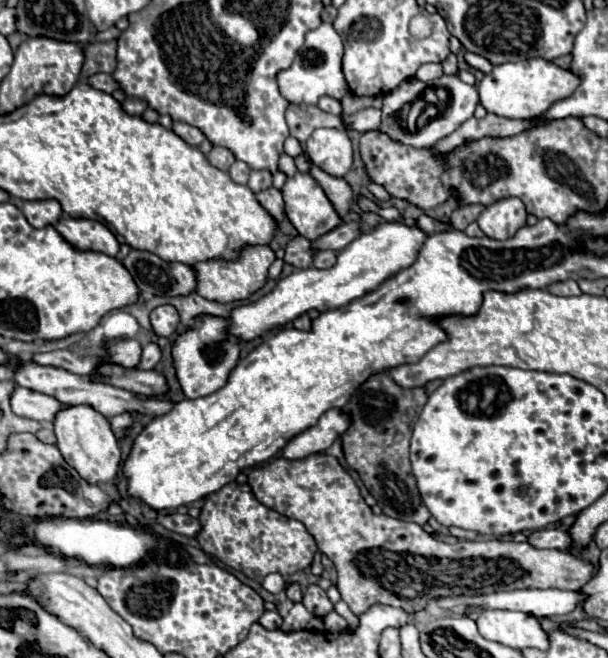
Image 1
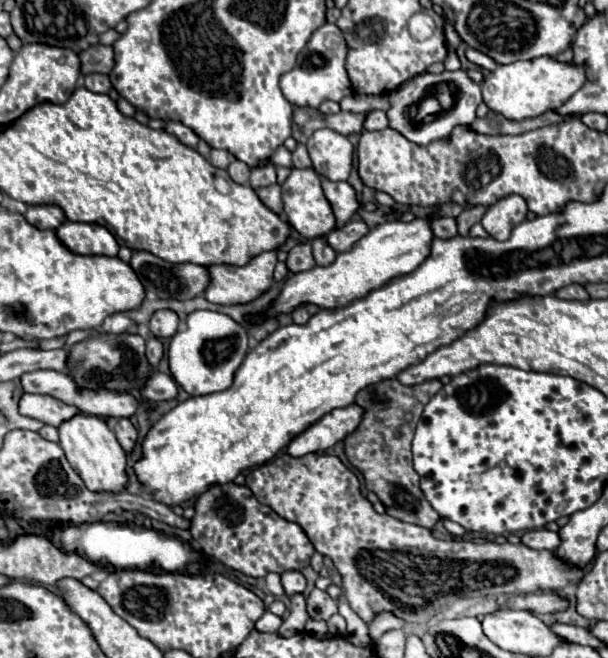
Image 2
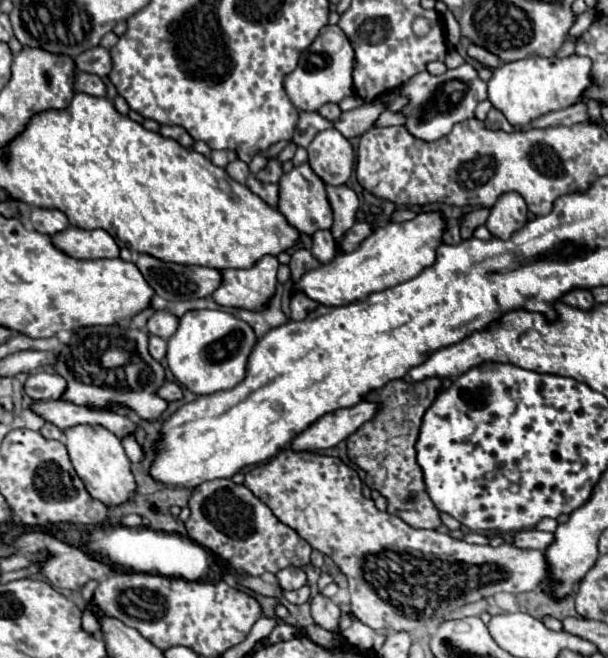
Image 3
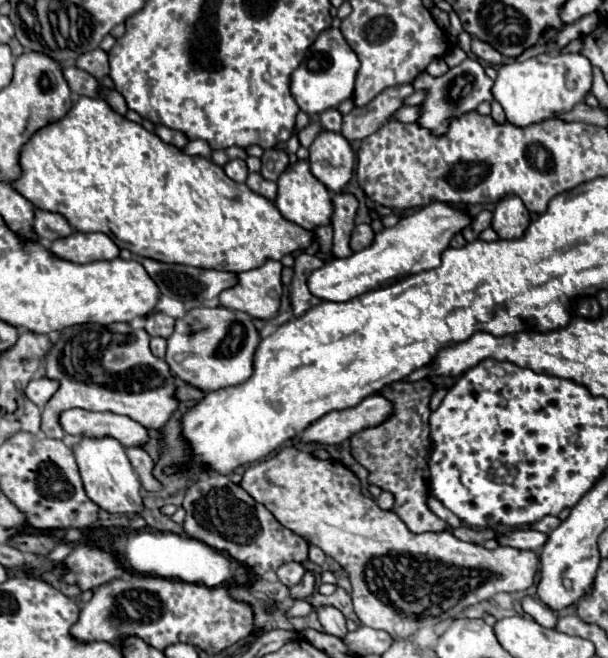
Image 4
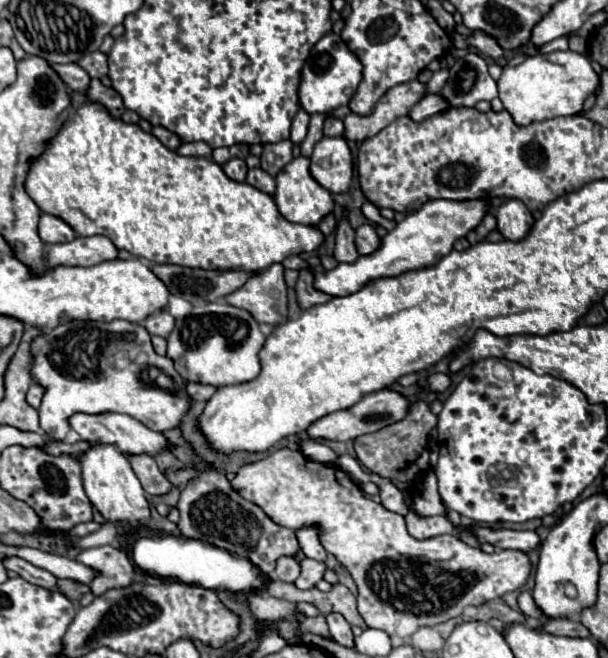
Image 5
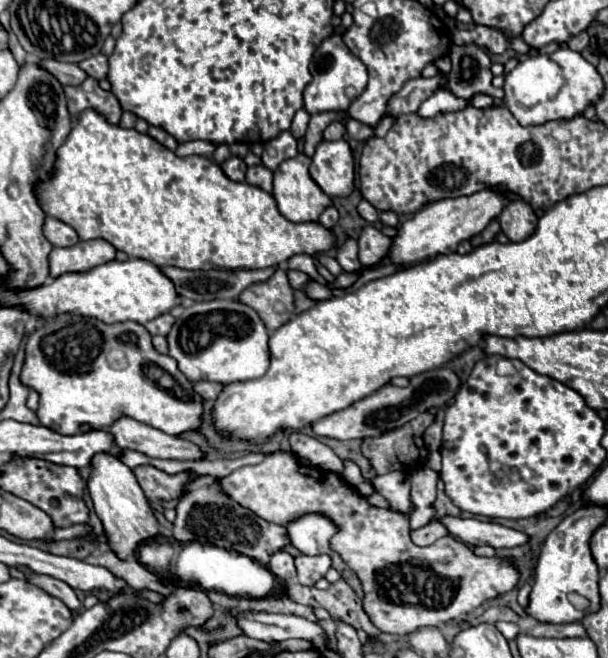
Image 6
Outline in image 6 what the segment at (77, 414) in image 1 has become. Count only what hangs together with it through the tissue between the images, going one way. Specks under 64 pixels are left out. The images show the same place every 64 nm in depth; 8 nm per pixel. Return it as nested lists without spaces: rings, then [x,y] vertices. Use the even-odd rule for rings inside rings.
[[[110,452],[94,454],[88,466],[86,474],[86,490],[90,492],[90,498],[94,502],[94,510],[98,518],[104,524],[104,532],[108,534],[108,544],[118,552],[118,556],[128,558],[134,556],[138,544],[142,540],[154,538],[158,534],[158,522],[154,518],[154,512],[134,476],[134,472],[116,456]]]

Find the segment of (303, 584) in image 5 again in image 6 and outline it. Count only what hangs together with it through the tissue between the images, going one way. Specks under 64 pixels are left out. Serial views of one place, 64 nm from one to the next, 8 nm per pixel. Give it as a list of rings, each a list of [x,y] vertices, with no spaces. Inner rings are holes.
[[[298,556],[296,570],[298,582],[304,586],[314,586],[330,568],[330,556]]]

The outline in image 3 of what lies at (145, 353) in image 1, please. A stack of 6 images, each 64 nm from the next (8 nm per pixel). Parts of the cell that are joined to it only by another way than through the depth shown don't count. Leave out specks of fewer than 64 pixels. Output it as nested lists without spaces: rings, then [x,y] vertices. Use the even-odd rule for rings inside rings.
[[[150,336],[150,348],[148,350],[150,350],[150,356],[160,362],[166,356],[166,340],[162,340],[158,336]]]

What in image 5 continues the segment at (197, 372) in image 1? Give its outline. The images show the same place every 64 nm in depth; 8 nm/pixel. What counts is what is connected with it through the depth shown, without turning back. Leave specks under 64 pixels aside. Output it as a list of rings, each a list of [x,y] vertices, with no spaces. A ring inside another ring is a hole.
[[[226,302],[196,306],[186,318],[176,320],[172,334],[168,336],[168,358],[174,362],[174,370],[186,382],[200,382],[210,386],[228,386],[254,380],[260,372],[258,352],[262,350],[266,336],[260,332],[258,322],[250,312],[234,308]]]

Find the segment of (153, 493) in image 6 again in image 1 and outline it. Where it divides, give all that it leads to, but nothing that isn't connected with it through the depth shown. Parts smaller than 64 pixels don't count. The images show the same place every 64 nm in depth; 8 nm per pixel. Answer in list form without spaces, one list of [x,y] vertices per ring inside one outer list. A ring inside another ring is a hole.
[[[122,412],[122,414],[114,416],[110,422],[112,422],[112,430],[114,430],[116,436],[120,438],[120,436],[124,436],[126,428],[132,424],[132,414],[130,414],[130,412]]]

